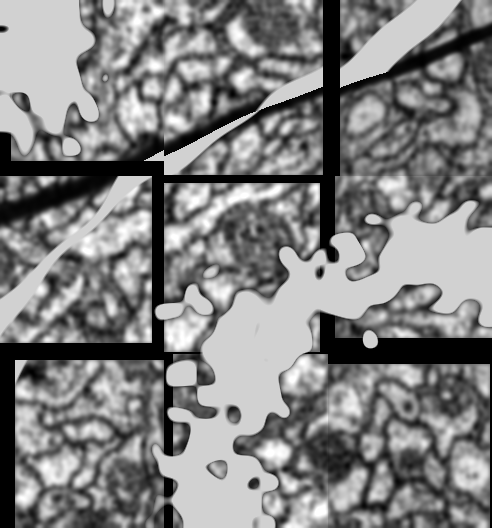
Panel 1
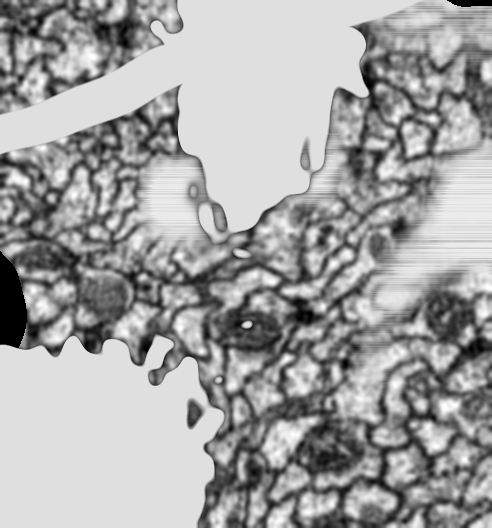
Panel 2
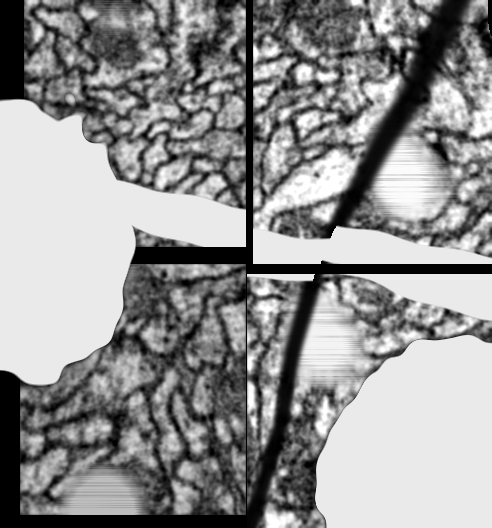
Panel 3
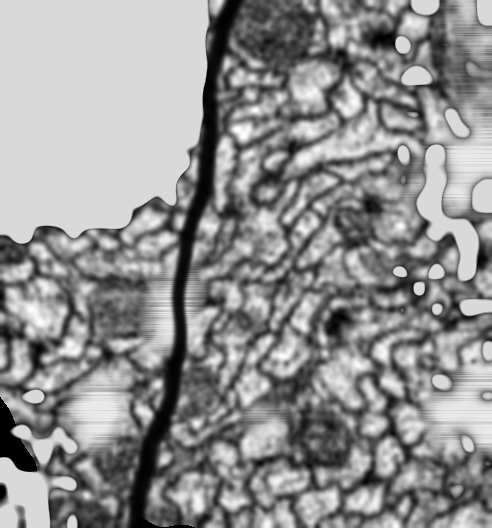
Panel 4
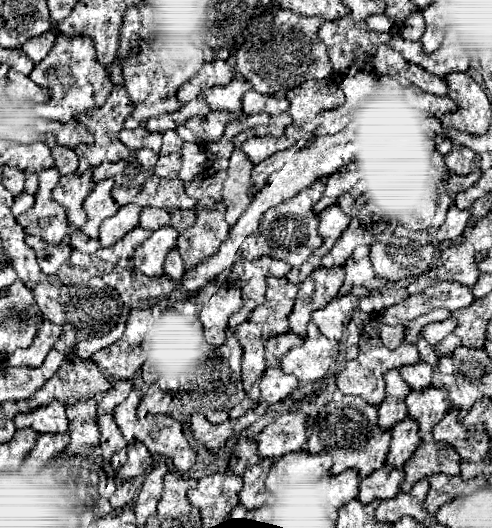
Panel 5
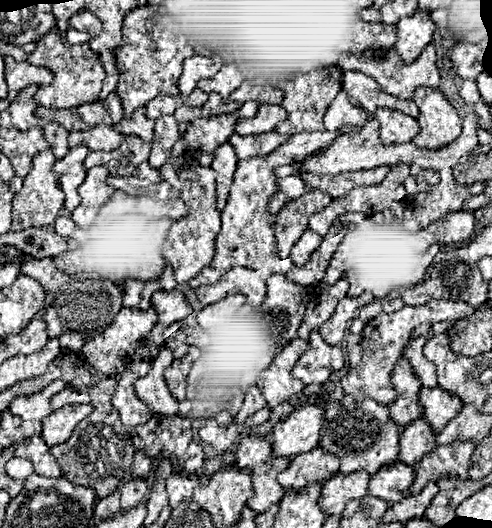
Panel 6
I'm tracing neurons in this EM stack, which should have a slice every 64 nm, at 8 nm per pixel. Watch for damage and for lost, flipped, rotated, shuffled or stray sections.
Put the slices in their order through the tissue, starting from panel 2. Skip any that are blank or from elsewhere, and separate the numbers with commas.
2, 6, 4, 5, 3, 1

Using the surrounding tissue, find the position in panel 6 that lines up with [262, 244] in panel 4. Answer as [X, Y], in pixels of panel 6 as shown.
[260, 259]

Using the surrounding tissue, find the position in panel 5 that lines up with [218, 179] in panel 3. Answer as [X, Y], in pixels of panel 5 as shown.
[165, 234]

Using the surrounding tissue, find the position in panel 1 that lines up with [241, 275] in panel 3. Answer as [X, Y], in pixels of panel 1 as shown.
[179, 265]

